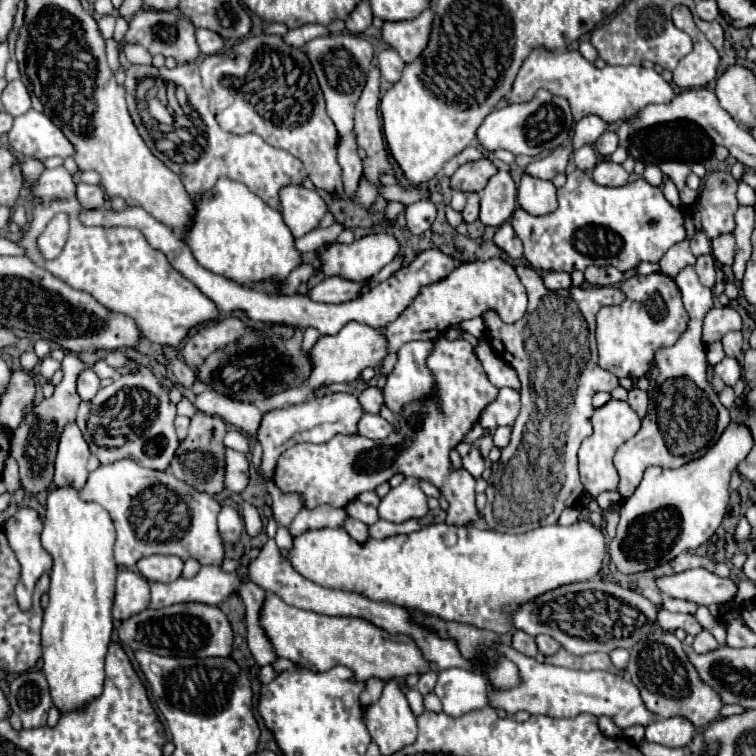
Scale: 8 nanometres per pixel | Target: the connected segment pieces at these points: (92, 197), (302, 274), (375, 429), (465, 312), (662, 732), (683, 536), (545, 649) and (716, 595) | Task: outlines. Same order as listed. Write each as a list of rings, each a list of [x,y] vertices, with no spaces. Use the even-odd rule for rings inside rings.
[[[79,182],[77,198],[83,208],[99,208],[101,206],[101,186],[89,186],[89,184]]]
[[[309,262],[297,266],[297,268],[289,274],[289,280],[287,280],[287,286],[283,288],[283,294],[295,294],[297,288],[299,288],[299,284],[301,284],[301,282],[307,282],[311,274],[313,274],[313,266],[311,266]]]
[[[363,414],[363,418],[359,420],[359,434],[371,440],[383,440],[391,430],[393,426],[379,414]]]
[[[491,258],[485,262],[469,262],[455,268],[443,280],[427,284],[419,290],[415,300],[399,314],[397,320],[387,324],[387,358],[383,360],[377,374],[389,374],[393,370],[393,360],[397,350],[411,340],[435,340],[447,328],[459,326],[463,320],[481,316],[483,312],[497,312],[507,324],[521,320],[527,312],[527,290],[521,284],[515,268],[501,258]]]
[[[671,716],[671,718],[657,718],[653,724],[649,724],[645,730],[645,740],[657,742],[663,746],[685,748],[691,744],[695,734],[697,734],[697,728],[687,718]]]
[[[731,424],[707,456],[677,470],[655,466],[647,468],[635,494],[619,506],[621,520],[617,534],[607,546],[617,570],[623,574],[645,572],[705,544],[725,516],[729,502],[729,478],[737,464],[749,454],[751,446],[753,440],[749,428],[743,424]]]
[[[539,634],[535,640],[537,640],[539,652],[541,652],[543,656],[551,656],[551,654],[555,654],[555,652],[561,648],[561,644],[559,644],[557,640],[553,640],[551,636],[547,636],[547,634]]]
[[[693,568],[681,574],[659,578],[655,580],[655,586],[671,598],[691,600],[705,606],[729,604],[737,594],[737,580],[721,578],[705,568]]]

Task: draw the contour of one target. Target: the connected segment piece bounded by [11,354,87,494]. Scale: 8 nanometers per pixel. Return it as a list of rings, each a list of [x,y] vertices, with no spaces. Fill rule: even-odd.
[[[65,354],[61,370],[63,370],[63,380],[55,386],[55,394],[41,404],[35,404],[29,414],[25,414],[23,424],[19,426],[19,432],[11,438],[11,456],[19,464],[19,474],[21,474],[21,484],[29,494],[37,494],[41,490],[47,490],[53,482],[53,462],[57,454],[57,442],[59,442],[59,432],[75,420],[77,406],[81,402],[77,394],[77,378],[79,374],[87,368],[87,364],[77,356],[77,354]]]

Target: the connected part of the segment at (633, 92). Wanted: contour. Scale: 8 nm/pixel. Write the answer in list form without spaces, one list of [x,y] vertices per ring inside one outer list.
[[[537,48],[529,54],[519,76],[515,78],[513,90],[507,96],[509,102],[527,102],[539,88],[547,88],[557,96],[565,96],[571,104],[575,120],[581,120],[589,114],[599,116],[607,124],[635,118],[649,104],[669,104],[675,98],[675,92],[669,82],[665,82],[655,70],[643,66],[605,66],[595,68],[575,50],[559,50],[557,54]]]

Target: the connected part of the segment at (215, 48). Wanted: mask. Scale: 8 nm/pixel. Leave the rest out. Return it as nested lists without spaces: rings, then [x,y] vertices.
[[[199,28],[197,30],[197,44],[201,48],[201,52],[205,56],[211,56],[211,54],[219,54],[225,46],[225,40],[217,34],[217,32],[211,32],[211,30],[203,30]]]

